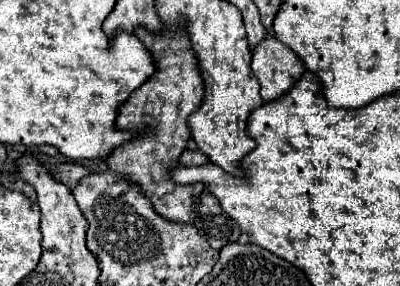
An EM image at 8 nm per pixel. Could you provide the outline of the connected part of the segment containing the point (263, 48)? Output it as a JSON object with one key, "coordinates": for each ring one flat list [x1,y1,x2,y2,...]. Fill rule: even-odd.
{"coordinates":[[268,34,266,40,254,48,250,68,260,82,260,96,266,102,284,96,304,72,302,60,292,56,272,34]]}

